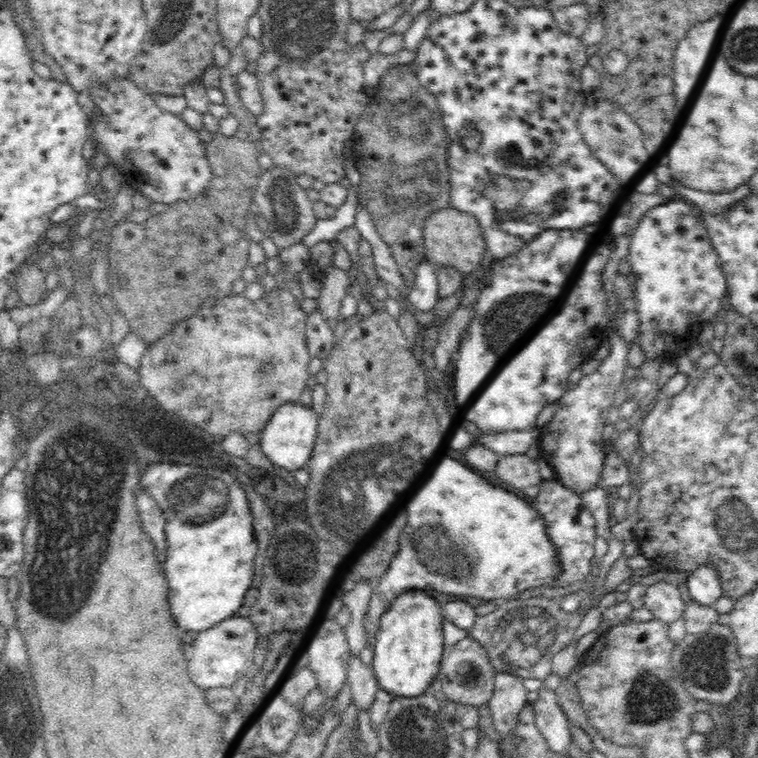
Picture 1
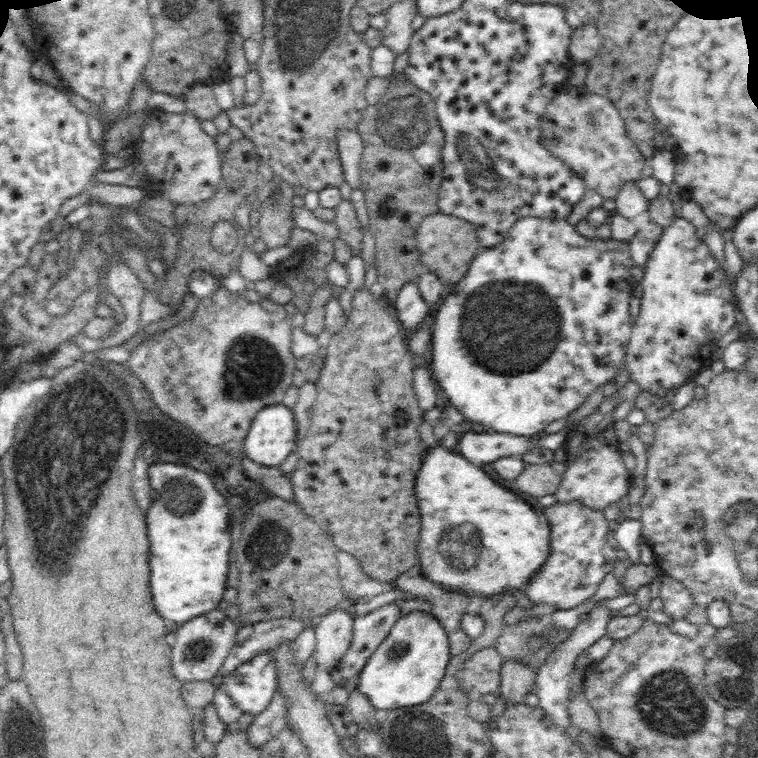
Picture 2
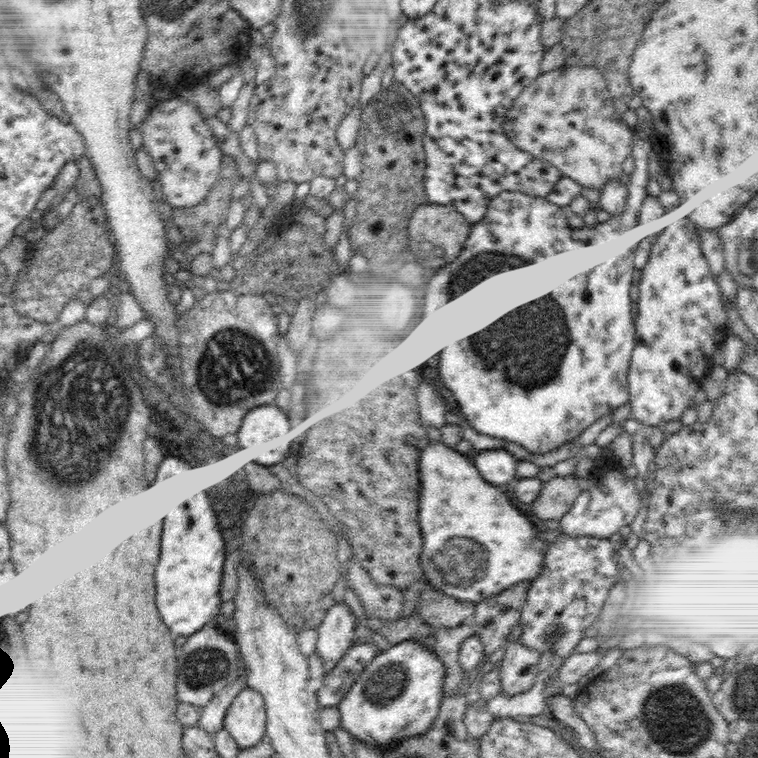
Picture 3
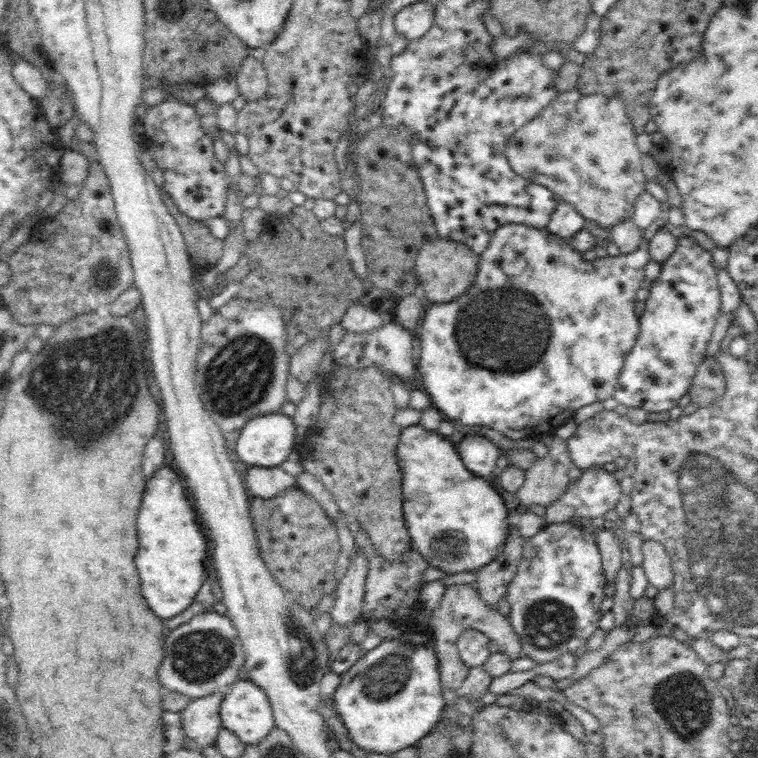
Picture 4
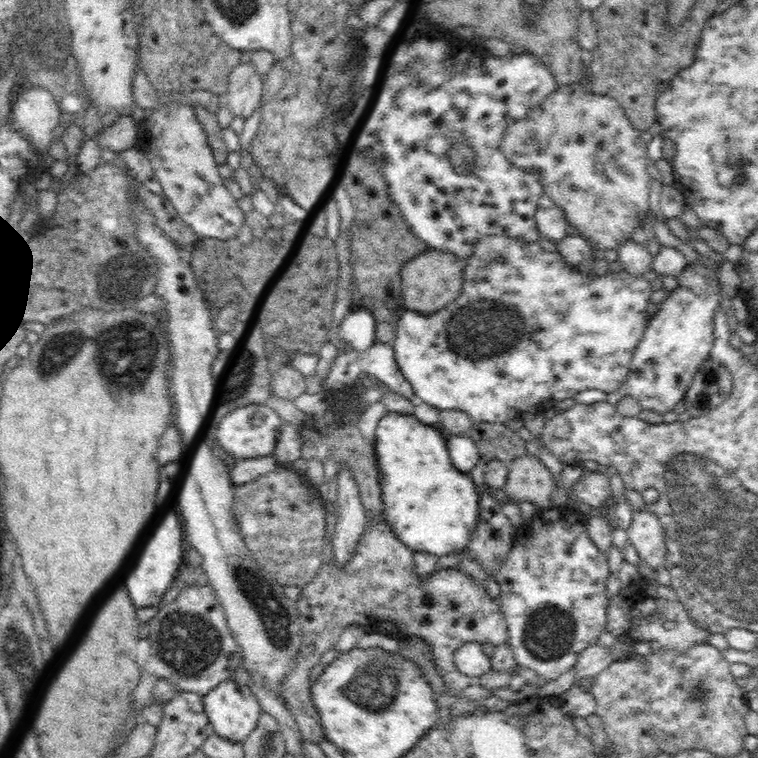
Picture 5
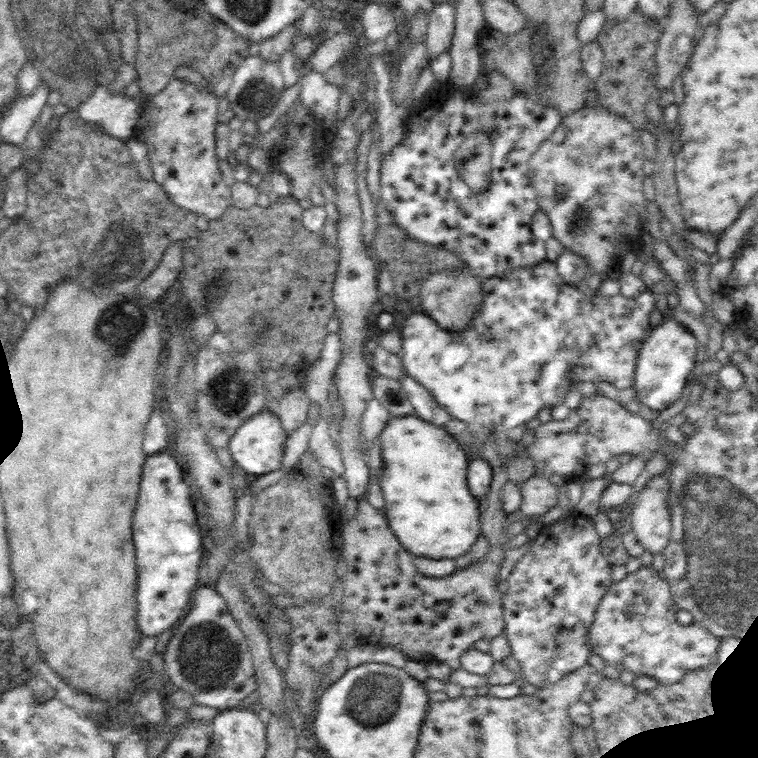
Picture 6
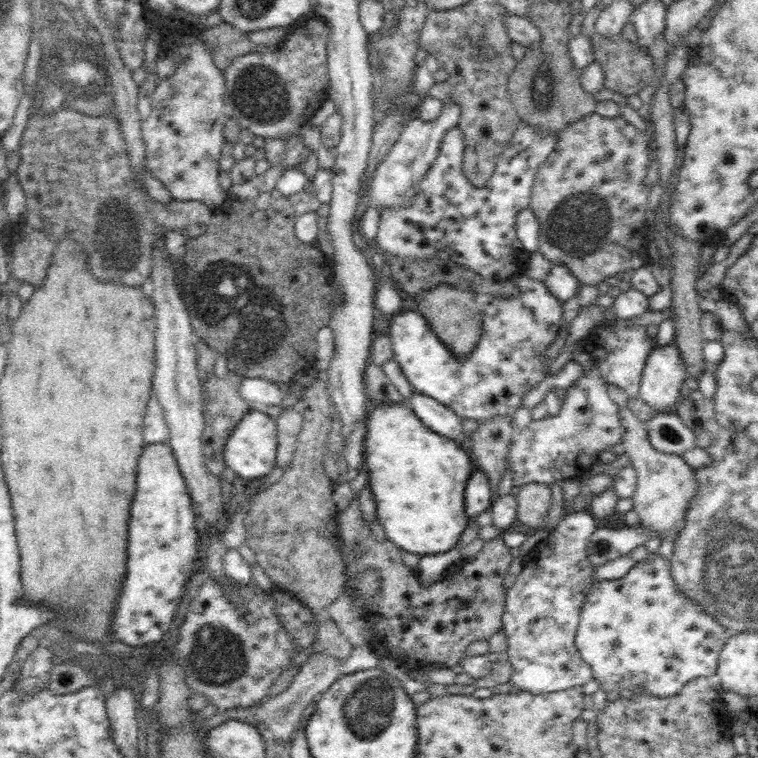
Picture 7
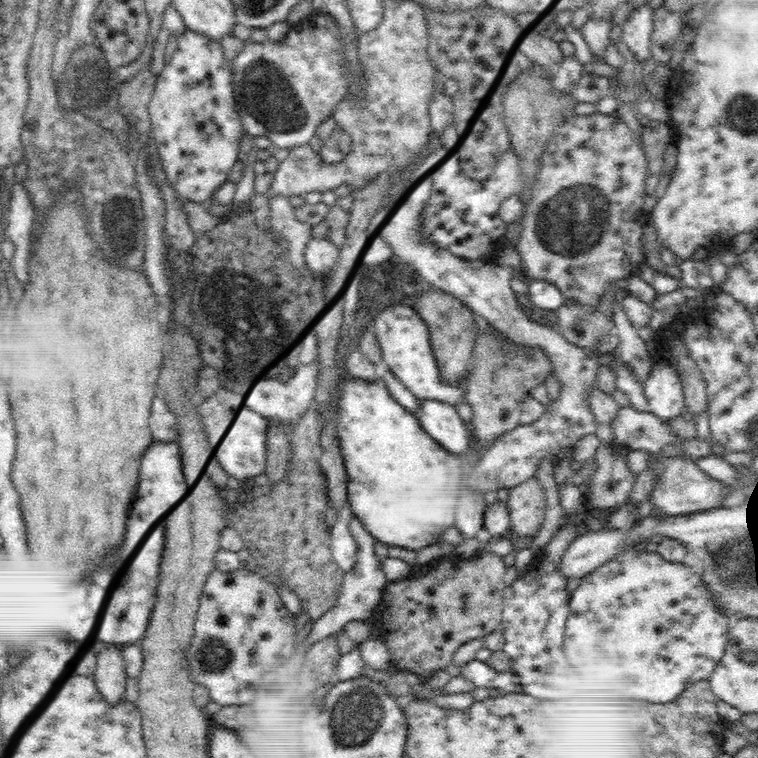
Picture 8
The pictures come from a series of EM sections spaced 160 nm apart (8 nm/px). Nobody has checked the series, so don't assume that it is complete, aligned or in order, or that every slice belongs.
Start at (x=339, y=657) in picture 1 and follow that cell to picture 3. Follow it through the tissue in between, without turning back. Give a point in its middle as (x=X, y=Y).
(x=336, y=635)

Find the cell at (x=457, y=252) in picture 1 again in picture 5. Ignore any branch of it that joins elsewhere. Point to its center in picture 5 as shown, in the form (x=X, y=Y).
(x=429, y=284)

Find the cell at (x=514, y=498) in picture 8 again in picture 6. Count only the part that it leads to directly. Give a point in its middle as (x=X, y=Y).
(x=540, y=495)

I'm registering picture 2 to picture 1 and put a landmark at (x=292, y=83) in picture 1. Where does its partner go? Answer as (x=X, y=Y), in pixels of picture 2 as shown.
(x=298, y=79)

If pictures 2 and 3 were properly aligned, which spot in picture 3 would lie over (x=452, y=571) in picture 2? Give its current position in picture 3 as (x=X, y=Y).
(x=458, y=587)

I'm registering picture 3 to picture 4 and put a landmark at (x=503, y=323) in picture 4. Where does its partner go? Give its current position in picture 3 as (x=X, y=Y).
(x=517, y=329)

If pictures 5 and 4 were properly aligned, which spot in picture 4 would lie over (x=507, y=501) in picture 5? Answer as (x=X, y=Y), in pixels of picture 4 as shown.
(x=521, y=512)

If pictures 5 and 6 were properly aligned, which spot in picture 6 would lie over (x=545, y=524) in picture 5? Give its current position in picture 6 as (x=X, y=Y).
(x=555, y=532)

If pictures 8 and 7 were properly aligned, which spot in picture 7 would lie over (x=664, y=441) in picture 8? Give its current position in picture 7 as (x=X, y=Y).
(x=666, y=443)

